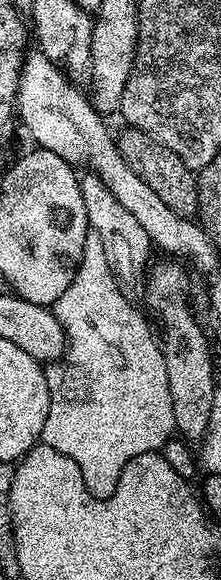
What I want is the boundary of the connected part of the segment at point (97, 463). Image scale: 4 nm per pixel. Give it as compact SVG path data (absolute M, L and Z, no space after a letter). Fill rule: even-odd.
M88 230L73 280L51 307L65 331L67 346L62 358L54 359L44 368L50 409L39 439L44 446L71 457L79 465L85 488L97 499L106 499L115 493L127 461L143 453L160 452L161 446L175 435L165 358L150 320L145 320L124 294L128 295L119 286L111 265L107 265L103 241Z

